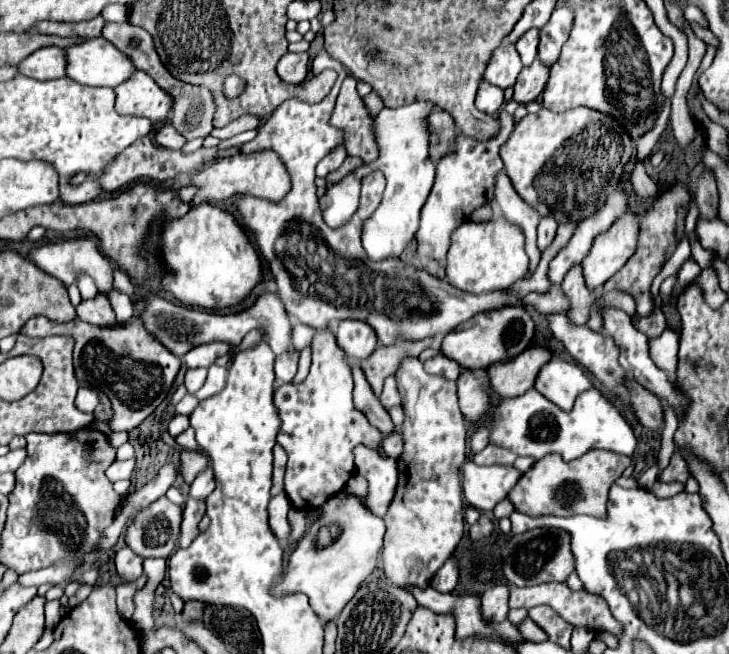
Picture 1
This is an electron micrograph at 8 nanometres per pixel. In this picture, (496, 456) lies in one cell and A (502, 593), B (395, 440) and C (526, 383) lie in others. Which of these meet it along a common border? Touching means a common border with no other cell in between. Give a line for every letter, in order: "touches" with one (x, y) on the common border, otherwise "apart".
A: apart
B: apart
C: apart

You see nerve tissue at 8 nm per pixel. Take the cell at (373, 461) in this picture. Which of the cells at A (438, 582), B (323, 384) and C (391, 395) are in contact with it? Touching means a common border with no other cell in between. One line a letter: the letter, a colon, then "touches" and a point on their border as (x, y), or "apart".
A: apart
B: touches (353, 453)
C: apart

